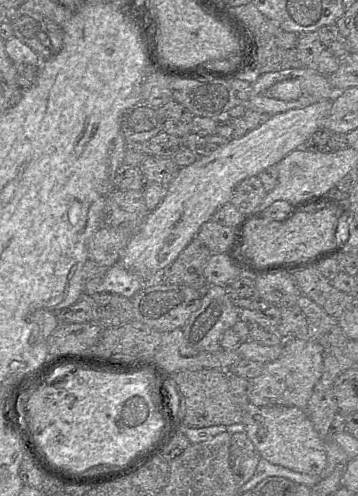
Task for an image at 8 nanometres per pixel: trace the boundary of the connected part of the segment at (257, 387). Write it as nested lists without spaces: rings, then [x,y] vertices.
[[[289,338],[283,342],[281,356],[263,365],[262,372],[251,381],[249,403],[262,406],[295,406],[305,409],[313,388],[323,371],[321,345],[311,338]]]

